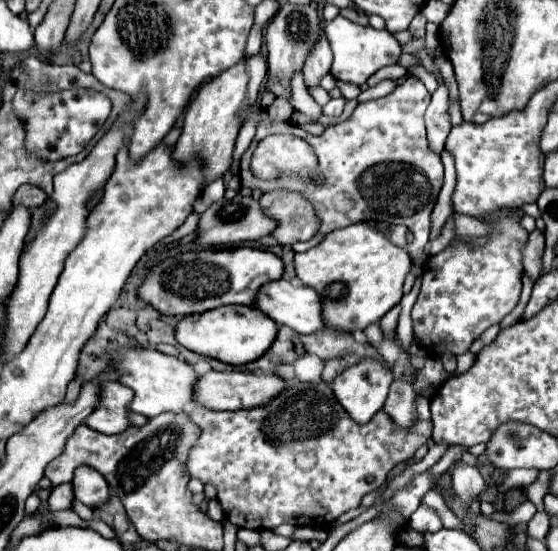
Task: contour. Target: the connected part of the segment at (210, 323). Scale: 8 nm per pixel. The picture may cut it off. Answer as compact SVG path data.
M220 306L210 312L192 314L180 320L176 338L192 352L218 358L226 364L240 366L258 360L276 340L278 324L254 306Z

